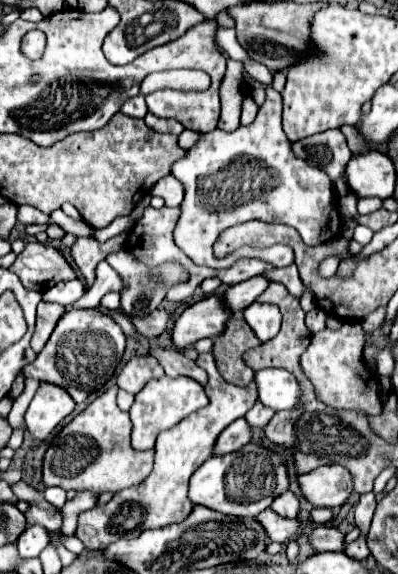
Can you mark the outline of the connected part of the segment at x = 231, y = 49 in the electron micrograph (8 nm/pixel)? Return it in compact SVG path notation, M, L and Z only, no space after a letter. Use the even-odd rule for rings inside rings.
M217 26L215 44L217 44L229 58L233 58L233 60L247 60L247 58L249 58L249 56L245 54L245 50L239 46L239 42L237 42L237 38L235 38L235 30Z

